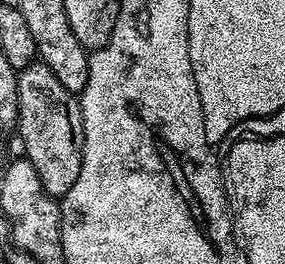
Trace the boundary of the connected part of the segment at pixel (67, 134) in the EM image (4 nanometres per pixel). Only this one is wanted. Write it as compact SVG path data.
M41 62L22 69L17 76L17 102L19 103L19 136L23 139L22 155L33 162L41 186L50 196L62 198L69 194L73 182L79 180L83 165L83 105L76 93L65 90L57 82L53 70Z

